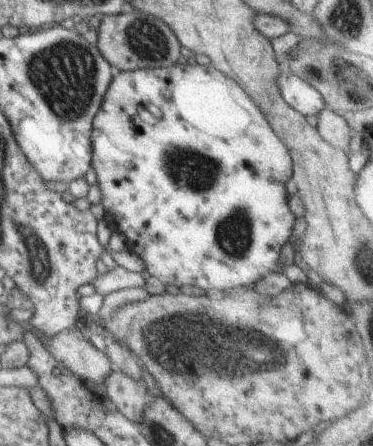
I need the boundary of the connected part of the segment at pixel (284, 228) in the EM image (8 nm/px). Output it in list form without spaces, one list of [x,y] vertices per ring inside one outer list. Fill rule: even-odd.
[[[184,58],[174,64],[155,68],[139,68],[128,72],[120,72],[112,77],[107,88],[100,110],[95,114],[91,132],[92,160],[91,167],[97,174],[97,183],[101,190],[105,218],[113,230],[127,237],[128,248],[133,254],[137,253],[146,265],[146,275],[157,277],[165,285],[191,285],[212,294],[238,291],[242,288],[255,287],[255,283],[271,272],[286,275],[293,283],[307,282],[306,273],[297,265],[281,267],[279,253],[281,247],[291,241],[295,217],[290,210],[285,185],[291,179],[294,169],[290,151],[280,140],[263,112],[247,95],[247,92],[233,78],[224,74],[212,64],[200,65],[188,63]]]

